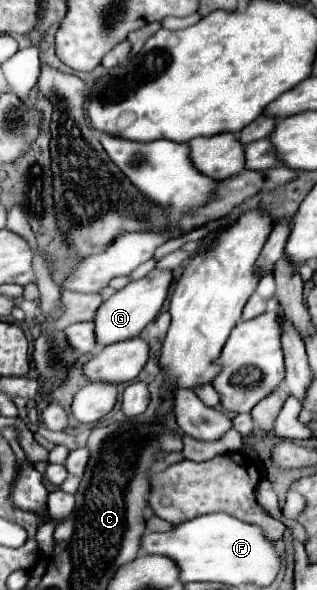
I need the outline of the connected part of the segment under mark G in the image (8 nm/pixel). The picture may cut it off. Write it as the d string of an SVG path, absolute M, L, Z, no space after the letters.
M153 269L149 275L131 281L127 287L123 287L121 291L117 291L113 297L109 297L97 311L95 317L95 337L97 343L101 347L117 343L117 341L125 341L125 339L133 339L137 337L147 323L151 323L159 309L163 307L169 287L173 281L173 271L171 269Z

